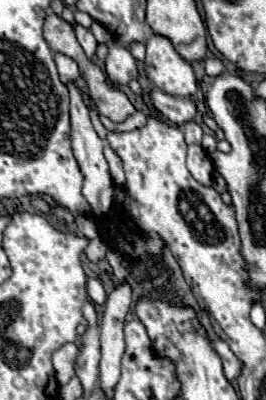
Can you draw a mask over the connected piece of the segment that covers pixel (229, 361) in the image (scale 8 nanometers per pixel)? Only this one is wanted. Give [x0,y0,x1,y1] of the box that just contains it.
[213,340,241,380]

